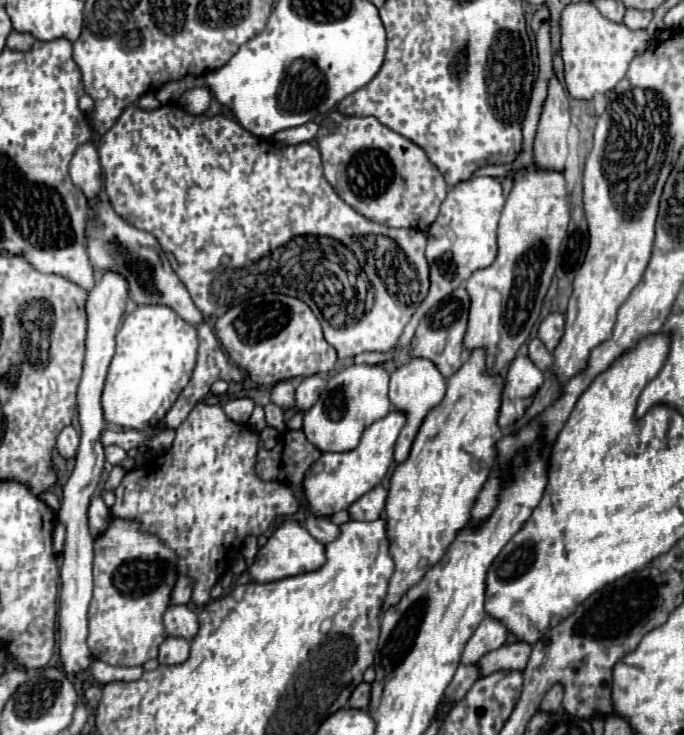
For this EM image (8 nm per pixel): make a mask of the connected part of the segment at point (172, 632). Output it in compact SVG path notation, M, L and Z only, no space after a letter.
M171 606L165 616L165 630L169 636L181 636L191 640L199 632L199 618L191 606Z

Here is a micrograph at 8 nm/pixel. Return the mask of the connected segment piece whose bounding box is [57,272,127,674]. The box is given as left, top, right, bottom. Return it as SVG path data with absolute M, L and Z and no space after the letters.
M105 272L103 280L89 292L87 296L87 352L85 352L85 364L83 364L83 376L77 390L77 406L79 406L79 424L81 424L81 446L75 458L73 474L69 476L63 498L61 498L61 510L59 520L67 528L65 548L63 548L63 566L61 566L61 596L59 596L59 656L61 666L65 674L81 674L85 672L93 656L87 648L87 610L93 594L93 545L95 538L89 532L87 522L87 510L89 502L95 496L97 484L101 480L103 464L105 464L105 448L101 444L101 434L107 428L103 408L101 408L101 394L103 384L107 378L107 370L111 364L111 358L115 354L115 334L125 310L127 302L127 282L123 276Z

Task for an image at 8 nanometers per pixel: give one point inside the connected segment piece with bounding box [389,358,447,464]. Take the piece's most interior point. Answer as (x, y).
(417, 387)

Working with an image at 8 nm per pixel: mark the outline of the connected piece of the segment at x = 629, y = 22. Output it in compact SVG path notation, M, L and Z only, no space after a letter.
M627 10L623 24L631 30L643 30L649 26L649 22L653 20L653 12L641 12L641 10Z

